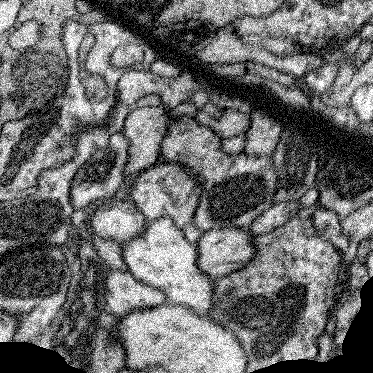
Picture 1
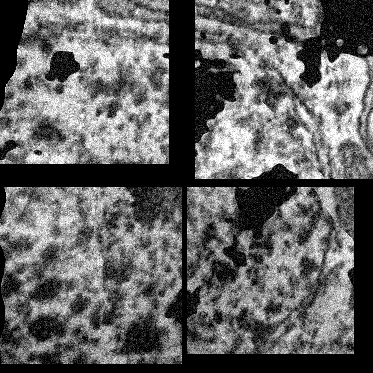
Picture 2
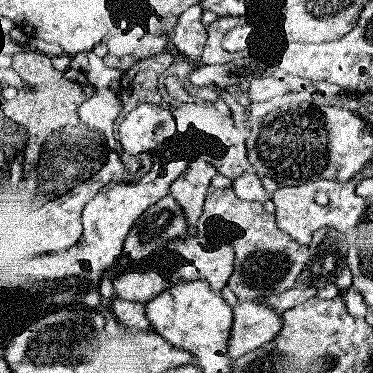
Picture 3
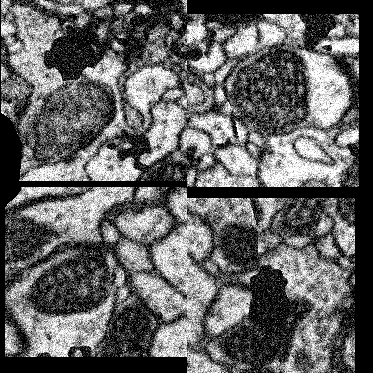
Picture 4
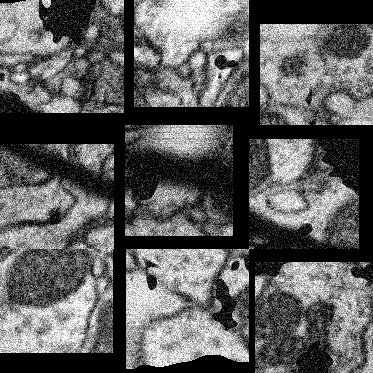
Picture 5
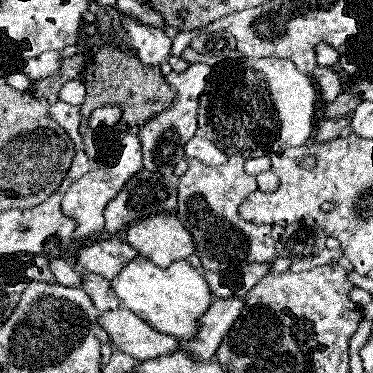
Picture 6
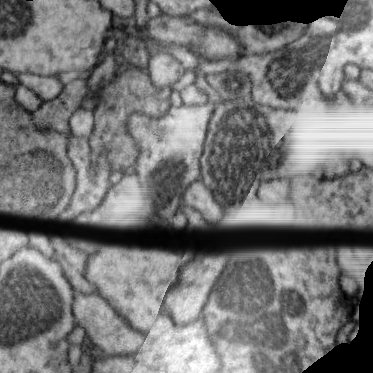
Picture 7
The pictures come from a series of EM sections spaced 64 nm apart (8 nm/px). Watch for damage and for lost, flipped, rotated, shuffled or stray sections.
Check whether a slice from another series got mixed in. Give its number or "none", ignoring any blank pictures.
2

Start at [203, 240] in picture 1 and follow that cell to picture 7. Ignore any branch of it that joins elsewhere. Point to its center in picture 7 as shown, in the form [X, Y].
[195, 283]

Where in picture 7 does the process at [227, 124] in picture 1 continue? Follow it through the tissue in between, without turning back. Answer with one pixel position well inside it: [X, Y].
[199, 196]

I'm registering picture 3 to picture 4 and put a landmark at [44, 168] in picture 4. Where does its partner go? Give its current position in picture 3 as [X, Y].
[38, 212]

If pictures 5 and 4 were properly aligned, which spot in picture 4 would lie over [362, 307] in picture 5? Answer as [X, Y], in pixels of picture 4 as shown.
[329, 311]

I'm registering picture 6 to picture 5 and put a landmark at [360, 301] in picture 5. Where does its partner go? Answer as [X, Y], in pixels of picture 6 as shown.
[345, 315]

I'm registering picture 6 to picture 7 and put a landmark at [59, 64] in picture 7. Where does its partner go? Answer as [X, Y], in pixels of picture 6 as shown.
[45, 46]

